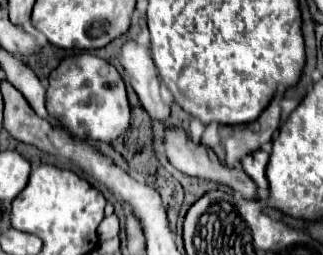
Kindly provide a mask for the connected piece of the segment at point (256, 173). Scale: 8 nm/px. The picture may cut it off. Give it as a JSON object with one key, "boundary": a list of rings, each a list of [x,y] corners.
{"boundary":[[[255,151],[255,153],[251,153],[251,155],[247,155],[243,161],[241,161],[241,165],[243,165],[243,169],[245,169],[245,173],[257,183],[257,187],[259,189],[267,189],[269,185],[267,185],[267,175],[265,175],[265,167],[267,167],[267,163],[269,163],[269,155],[265,153],[265,151]]]}

